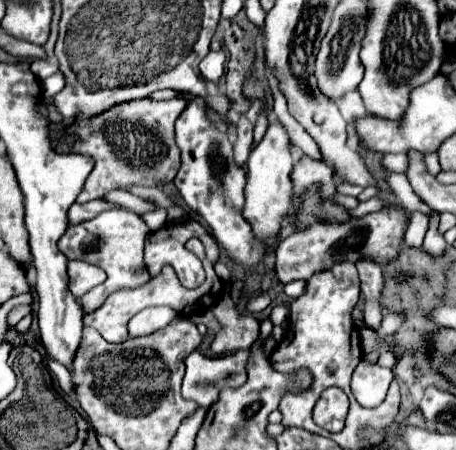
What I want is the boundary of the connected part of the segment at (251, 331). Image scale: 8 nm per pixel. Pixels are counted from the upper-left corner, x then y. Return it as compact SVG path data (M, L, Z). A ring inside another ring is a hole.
M222 293L222 297L210 309L220 323L220 331L210 347L212 353L222 355L252 347L252 343L258 339L260 323L254 317L240 315L228 293Z

